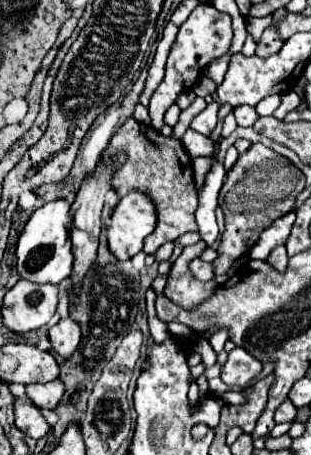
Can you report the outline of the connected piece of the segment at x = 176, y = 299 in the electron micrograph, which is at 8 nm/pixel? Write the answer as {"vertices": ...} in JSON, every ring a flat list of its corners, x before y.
{"vertices":[[197,242,193,246,183,248,181,256,173,262,173,270,171,276,167,278,167,286,165,286,165,296,173,300,173,304,191,310,197,308,203,300,209,300,215,290,217,290,217,282,209,280,209,282,201,282,197,280,191,270,189,270,189,262,193,258,199,258,201,252,205,250,205,242]]}

